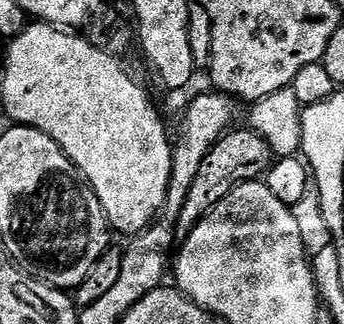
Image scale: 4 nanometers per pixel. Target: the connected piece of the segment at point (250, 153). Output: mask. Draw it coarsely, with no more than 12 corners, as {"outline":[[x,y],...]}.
{"outline":[[249,127],[208,150],[178,215],[186,237],[275,154]]}

